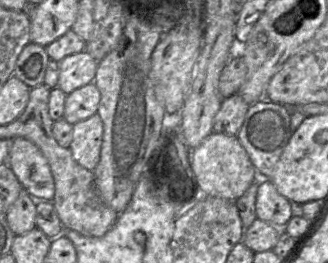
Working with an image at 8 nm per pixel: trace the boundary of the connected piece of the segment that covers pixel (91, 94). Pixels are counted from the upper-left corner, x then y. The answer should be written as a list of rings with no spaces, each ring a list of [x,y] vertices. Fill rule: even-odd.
[[[94,82],[72,91],[66,97],[63,119],[74,125],[91,117],[97,113],[100,98]]]

